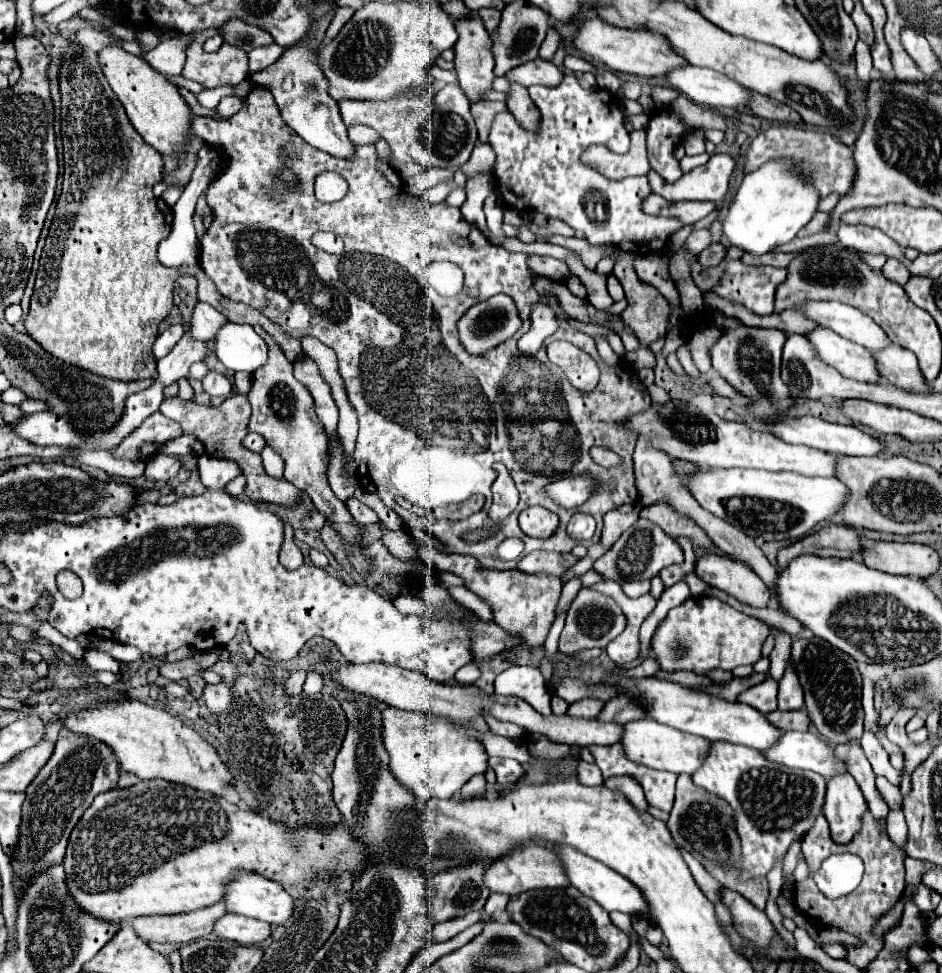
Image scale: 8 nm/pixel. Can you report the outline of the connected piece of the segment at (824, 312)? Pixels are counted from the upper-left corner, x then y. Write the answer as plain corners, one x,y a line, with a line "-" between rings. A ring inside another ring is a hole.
809,302
801,308
811,320
821,324
823,328
831,328
833,332
841,334
843,338
861,344
873,352
887,348
891,340
881,330
873,318
865,316
857,308
841,302

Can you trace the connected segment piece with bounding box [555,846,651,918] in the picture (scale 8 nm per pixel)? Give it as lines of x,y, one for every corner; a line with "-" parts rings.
555,846
555,848
559,848
559,854
561,854
565,870
567,870
567,876
571,880
571,886
575,886
581,894
593,898
603,910
607,910
607,912
619,910
619,912
625,912
629,916
645,916
645,918
651,916
649,914
649,904
647,904
643,892
633,882
629,882
625,876
611,870
603,862
597,862
597,860
577,852
575,848
567,848
567,846

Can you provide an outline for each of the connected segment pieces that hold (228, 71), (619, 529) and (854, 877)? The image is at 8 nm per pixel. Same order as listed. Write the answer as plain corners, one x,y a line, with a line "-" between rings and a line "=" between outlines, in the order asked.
215,28
193,32
193,42
185,50
187,62
181,76
199,82
203,88
235,86
247,78
247,54
241,48
223,44
215,54
203,50
204,42
217,33
=
621,506
617,510
611,510
605,514
605,526
603,526
603,536
601,542
605,546
611,546
617,542
617,538
635,524
635,520
639,518
641,506
=
833,854
821,870
813,874
815,884
827,898
839,898
853,892
863,876
863,860
853,854

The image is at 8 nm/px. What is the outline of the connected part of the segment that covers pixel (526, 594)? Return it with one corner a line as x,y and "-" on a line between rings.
413,540
417,554
439,572
451,572
463,578
465,588
469,586
471,592
477,596
485,596
489,600
489,608
493,608
493,622
503,626
509,632
515,632
521,638
521,644
527,648
543,646
543,640
549,634
553,622
553,604
555,604
555,590
559,590
559,578
543,576
543,574
525,574
519,570
489,570
479,564
475,556
467,554
443,554
435,548
429,549
416,540

